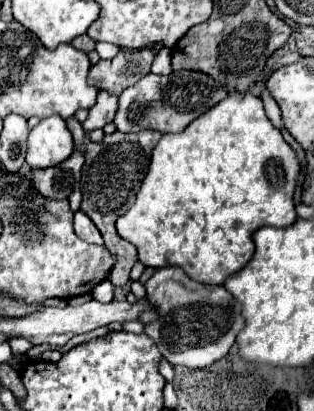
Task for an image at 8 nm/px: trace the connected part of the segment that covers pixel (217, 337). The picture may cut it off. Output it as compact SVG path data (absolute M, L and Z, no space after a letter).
M161 267L145 283L147 299L161 315L157 321L145 325L145 333L155 341L159 353L171 365L189 369L203 369L225 357L243 329L245 321L241 305L227 293L225 287L211 287L193 281L181 267Z

